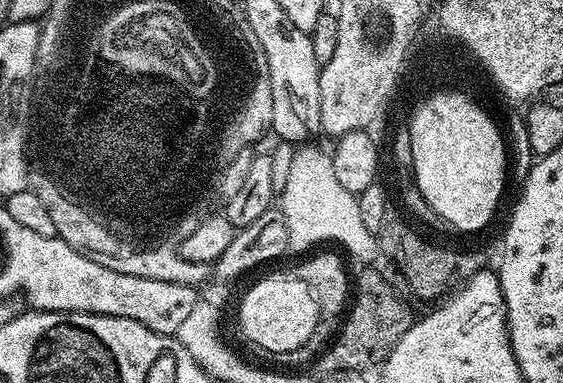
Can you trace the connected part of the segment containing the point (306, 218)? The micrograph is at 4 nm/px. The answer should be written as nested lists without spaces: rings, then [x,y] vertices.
[[[311,146],[296,147],[293,166],[289,166],[289,178],[285,181],[285,190],[281,194],[281,211],[289,230],[288,249],[292,253],[306,253],[316,247],[314,244],[318,240],[332,240],[333,243],[340,244],[335,246],[342,249],[348,257],[351,255],[359,260],[367,260],[363,262],[374,261],[377,255],[377,236],[376,233],[365,230],[365,222],[361,222],[356,193],[345,190],[345,186],[337,182],[330,151],[321,152],[317,148],[307,147]]]

